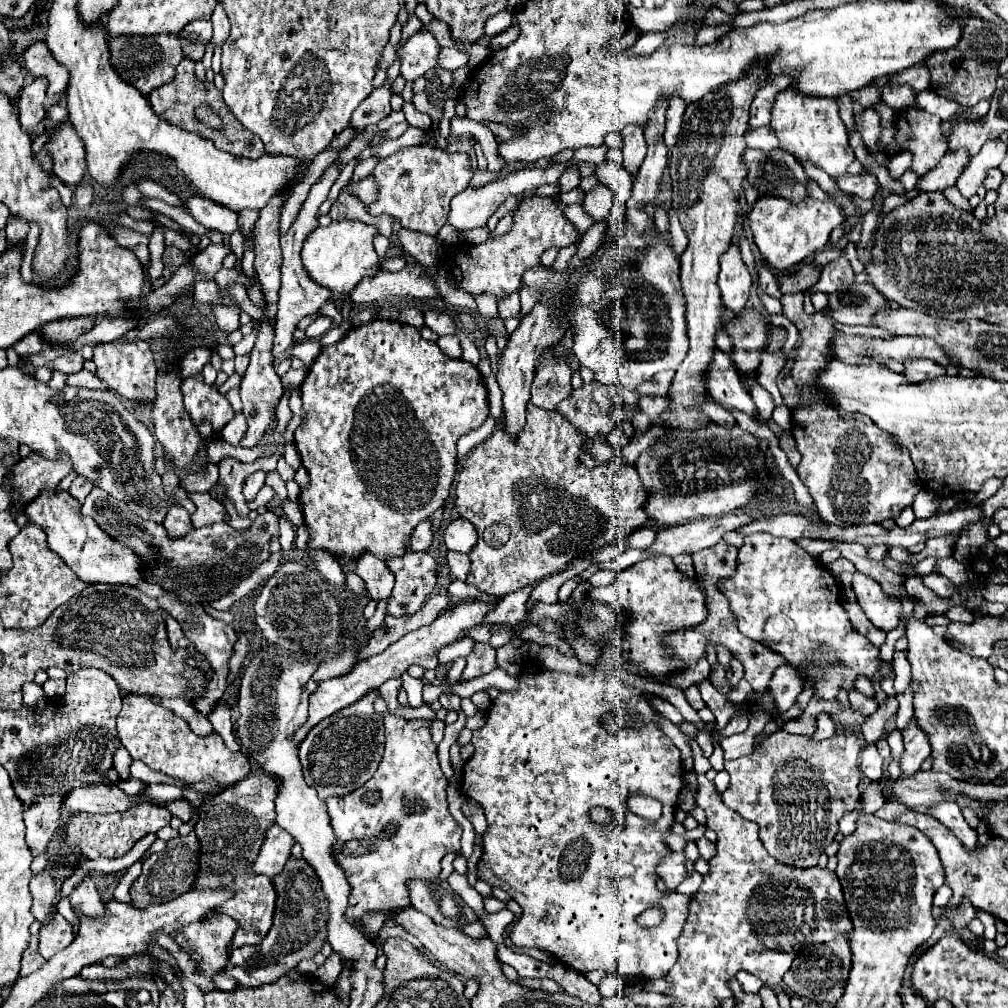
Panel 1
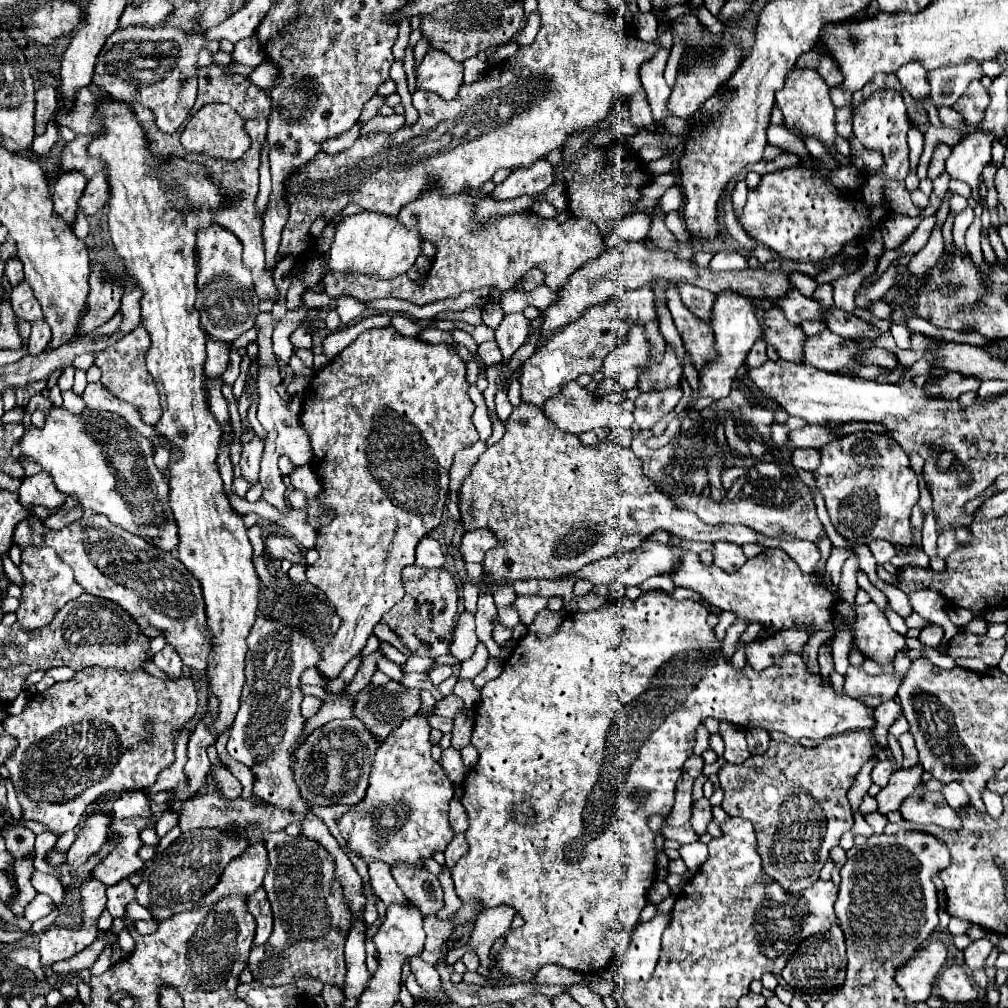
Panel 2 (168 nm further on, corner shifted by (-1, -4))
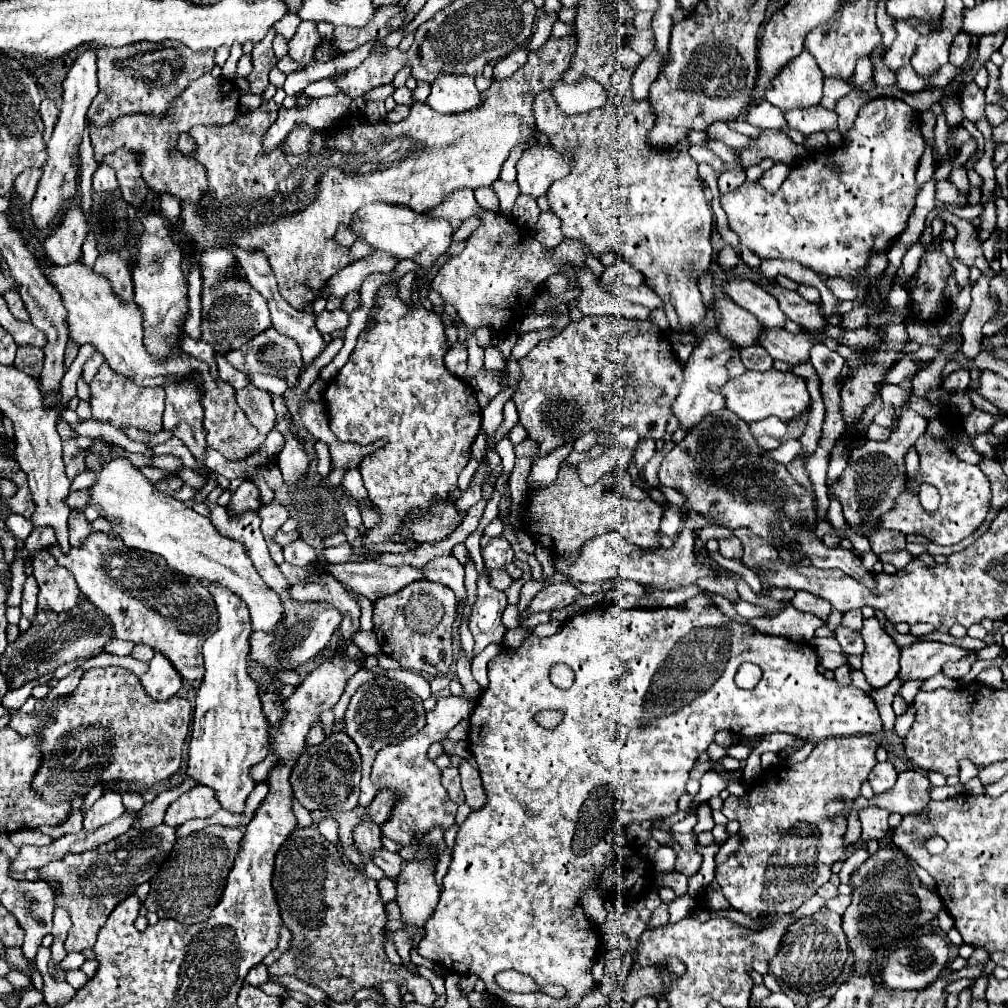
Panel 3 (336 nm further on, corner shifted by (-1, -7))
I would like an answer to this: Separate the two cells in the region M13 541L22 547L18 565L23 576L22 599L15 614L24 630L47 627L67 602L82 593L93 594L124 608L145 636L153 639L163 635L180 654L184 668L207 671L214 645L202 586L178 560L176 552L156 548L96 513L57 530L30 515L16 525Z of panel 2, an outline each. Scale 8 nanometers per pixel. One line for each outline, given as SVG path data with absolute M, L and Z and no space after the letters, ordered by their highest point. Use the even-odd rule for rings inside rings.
M96 513L57 530L30 515L16 525L13 541L21 547L38 545L54 549L62 562L72 567L83 593L112 600L124 608L145 636L153 639L163 635L180 654L184 668L190 666L192 672L207 671L214 645L213 632L207 623L202 586L178 560L176 552L156 548Z
M38 545L22 547L21 561L18 565L23 583L19 608L15 610L16 622L24 630L45 628L52 623L56 613L71 600L76 600L83 593L83 588L75 580L75 574L69 564L62 562L54 549Z

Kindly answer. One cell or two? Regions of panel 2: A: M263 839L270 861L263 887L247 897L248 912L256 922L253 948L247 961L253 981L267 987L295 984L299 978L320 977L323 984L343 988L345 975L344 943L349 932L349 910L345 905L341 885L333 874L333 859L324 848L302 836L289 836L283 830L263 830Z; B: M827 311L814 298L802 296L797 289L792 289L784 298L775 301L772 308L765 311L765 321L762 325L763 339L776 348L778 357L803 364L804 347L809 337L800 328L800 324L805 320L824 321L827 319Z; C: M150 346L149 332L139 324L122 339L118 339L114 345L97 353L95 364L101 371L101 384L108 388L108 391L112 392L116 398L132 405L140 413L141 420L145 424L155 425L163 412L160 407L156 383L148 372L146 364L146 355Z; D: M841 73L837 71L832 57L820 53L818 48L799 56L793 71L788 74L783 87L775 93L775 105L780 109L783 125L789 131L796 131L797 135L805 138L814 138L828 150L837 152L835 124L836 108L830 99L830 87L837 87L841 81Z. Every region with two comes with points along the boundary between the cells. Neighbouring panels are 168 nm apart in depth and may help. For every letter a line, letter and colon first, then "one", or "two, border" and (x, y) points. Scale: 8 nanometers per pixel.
A: two, border (263, 887), (272, 912), (272, 931), (264, 942), (253, 945)
B: two, border (775, 305), (783, 311), (783, 314), (789, 320), (799, 325)
C: one
D: two, border (794, 69), (814, 69), (829, 87)

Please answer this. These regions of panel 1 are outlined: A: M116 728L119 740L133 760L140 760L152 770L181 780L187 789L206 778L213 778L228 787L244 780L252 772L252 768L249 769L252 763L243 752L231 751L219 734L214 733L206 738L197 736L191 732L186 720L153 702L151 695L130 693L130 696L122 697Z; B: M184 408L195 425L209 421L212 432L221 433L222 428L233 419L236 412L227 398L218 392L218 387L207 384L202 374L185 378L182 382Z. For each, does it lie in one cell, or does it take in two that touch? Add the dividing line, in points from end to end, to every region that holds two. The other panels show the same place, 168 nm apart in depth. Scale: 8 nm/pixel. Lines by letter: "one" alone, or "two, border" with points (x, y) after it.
A: one
B: one

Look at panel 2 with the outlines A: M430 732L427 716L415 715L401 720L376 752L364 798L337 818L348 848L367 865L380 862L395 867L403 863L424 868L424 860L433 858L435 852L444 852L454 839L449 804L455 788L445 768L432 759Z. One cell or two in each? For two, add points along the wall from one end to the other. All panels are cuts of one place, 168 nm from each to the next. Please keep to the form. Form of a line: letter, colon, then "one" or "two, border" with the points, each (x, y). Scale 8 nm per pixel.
A: one

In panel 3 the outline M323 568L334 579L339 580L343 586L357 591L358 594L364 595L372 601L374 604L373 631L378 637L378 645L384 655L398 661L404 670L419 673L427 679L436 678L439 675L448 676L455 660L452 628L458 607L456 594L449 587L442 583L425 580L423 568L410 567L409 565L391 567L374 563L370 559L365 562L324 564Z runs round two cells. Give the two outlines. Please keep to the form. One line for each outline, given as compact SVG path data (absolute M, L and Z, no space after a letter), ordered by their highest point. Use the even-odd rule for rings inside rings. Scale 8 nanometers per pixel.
M370 559L365 562L324 564L323 568L343 586L364 595L373 604L383 597L399 593L410 583L425 580L423 568L409 565L391 567Z
M427 580L415 581L403 587L399 593L383 597L374 604L374 613L372 613L373 631L378 637L381 652L398 661L404 670L419 673L427 679L436 678L439 675L448 676L455 660L452 628L457 616L457 607L456 594L449 587Z

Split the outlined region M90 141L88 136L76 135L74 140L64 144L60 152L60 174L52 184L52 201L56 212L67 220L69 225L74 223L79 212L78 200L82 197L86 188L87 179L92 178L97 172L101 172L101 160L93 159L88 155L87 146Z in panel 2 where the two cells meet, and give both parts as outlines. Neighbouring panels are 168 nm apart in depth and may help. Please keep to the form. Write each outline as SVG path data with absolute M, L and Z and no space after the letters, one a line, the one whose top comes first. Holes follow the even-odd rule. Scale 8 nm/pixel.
M76 135L74 140L64 144L60 152L60 173L72 169L81 170L86 179L92 178L101 172L101 160L93 159L88 155L87 146L90 141L88 136Z
M78 169L60 173L52 184L54 209L69 225L74 223L79 212L78 200L82 197L86 184L85 174Z

